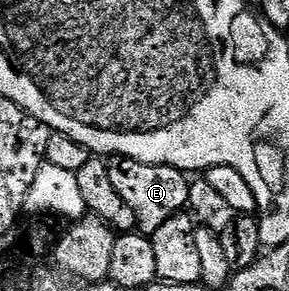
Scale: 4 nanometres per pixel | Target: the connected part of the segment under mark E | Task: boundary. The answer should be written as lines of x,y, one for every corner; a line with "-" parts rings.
116,154
106,162
106,167
116,192
120,192
128,208
132,208
132,213
136,215
137,229
147,236
152,236
156,228
161,228
169,218
183,213
190,205
188,192
191,179
175,166
144,164
140,160

